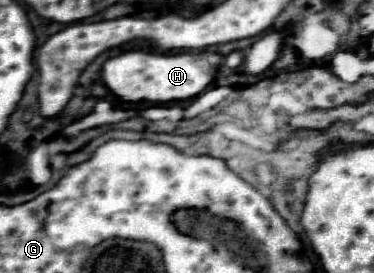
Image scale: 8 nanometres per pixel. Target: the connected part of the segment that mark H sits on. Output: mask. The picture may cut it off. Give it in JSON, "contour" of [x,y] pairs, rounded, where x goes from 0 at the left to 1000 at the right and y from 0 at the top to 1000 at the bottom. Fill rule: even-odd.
{"contour":[[[342,187],[316,209],[299,209],[278,231],[278,304],[283,319],[332,370],[401,370],[401,377],[449,377],[449,370],[503,370],[535,348],[578,275],[588,238],[588,201],[578,194],[406,194],[406,187]]]}

